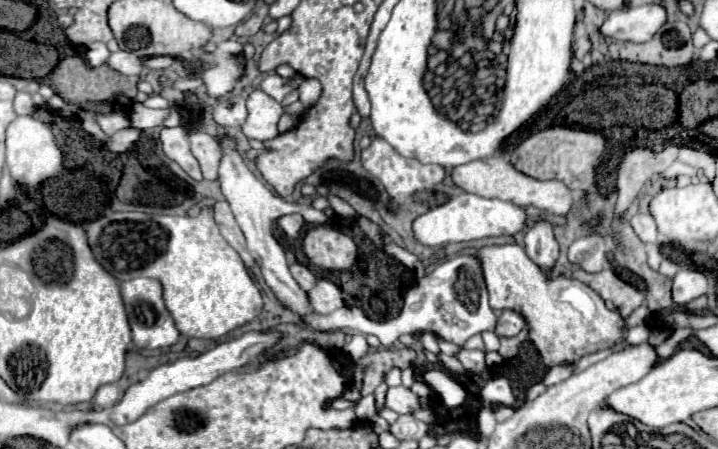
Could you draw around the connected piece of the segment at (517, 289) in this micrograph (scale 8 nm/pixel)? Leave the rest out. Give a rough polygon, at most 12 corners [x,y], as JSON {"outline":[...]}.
{"outline":[[520,245],[480,247],[490,307],[524,315],[548,367],[624,339],[596,291]]}

